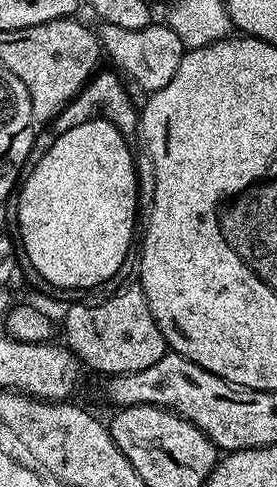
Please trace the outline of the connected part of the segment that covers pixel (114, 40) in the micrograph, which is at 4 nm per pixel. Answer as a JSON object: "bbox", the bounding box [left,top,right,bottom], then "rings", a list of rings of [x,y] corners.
{"bbox":[97,23,185,94],"rings":[[[152,23],[141,27],[137,31],[129,31],[125,27],[116,25],[103,25],[98,30],[97,36],[101,42],[104,54],[111,56],[111,61],[116,70],[124,78],[136,81],[141,88],[147,89],[148,94],[157,92],[161,87],[177,75],[177,67],[185,52],[181,39],[177,39],[177,31],[173,31],[166,23]]]}

